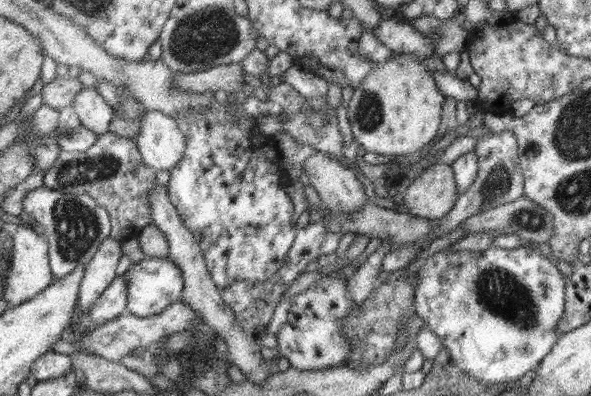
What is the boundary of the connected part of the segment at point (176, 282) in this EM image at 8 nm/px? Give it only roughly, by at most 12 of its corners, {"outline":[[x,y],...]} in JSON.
{"outline":[[146,257],[125,273],[127,312],[148,317],[181,300],[181,269]]}

